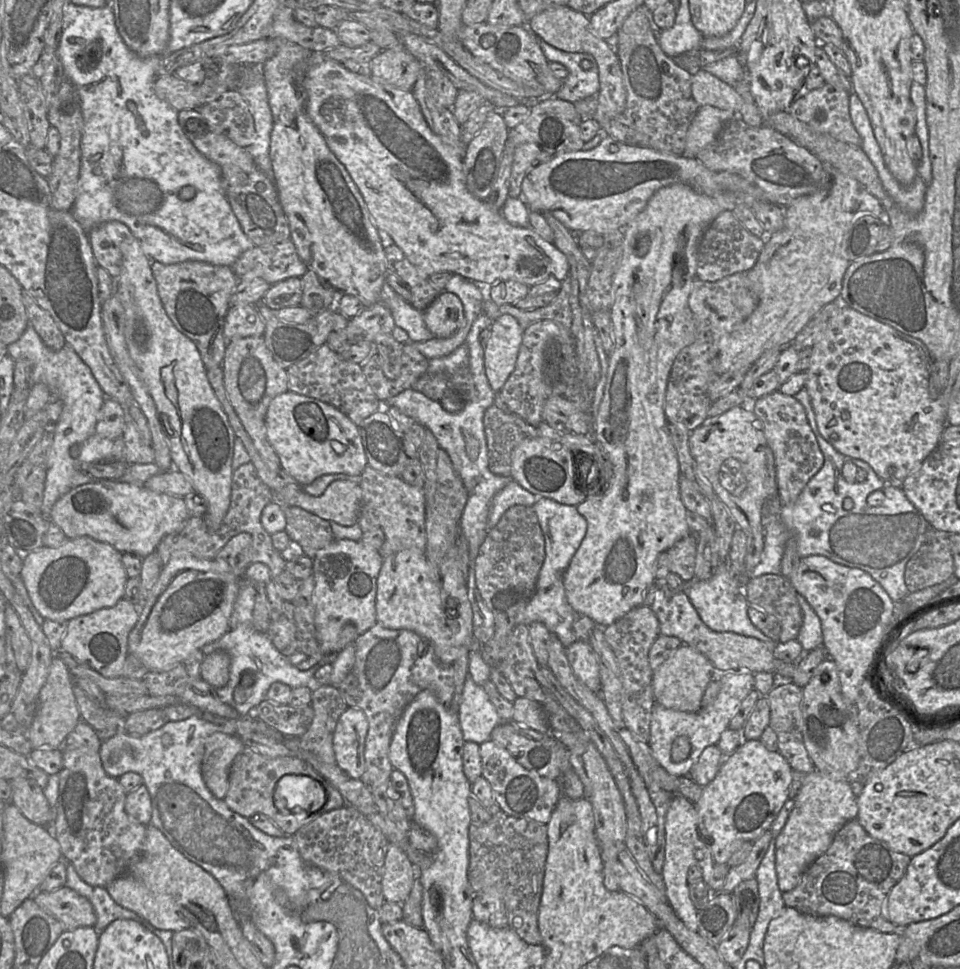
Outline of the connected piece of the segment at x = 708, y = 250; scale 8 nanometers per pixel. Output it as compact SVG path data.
M724 210L708 226L697 245L697 279L716 282L730 275L750 270L766 244L766 237L750 233L734 215Z

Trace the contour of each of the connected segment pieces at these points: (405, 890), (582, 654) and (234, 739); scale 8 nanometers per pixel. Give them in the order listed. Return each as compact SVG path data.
M391 845L384 861L382 893L386 902L403 904L410 895L416 868L407 854L397 845Z
M576 641L566 650L575 677L594 693L600 695L599 664L589 641Z
M215 732L205 741L202 775L210 792L223 799L229 787L230 767L244 744L236 735Z

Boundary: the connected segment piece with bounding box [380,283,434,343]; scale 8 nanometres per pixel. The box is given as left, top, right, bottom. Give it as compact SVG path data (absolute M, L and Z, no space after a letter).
M384 284L380 296L390 311L396 327L405 330L411 342L424 342L434 338L423 320L423 312L405 301L388 284Z

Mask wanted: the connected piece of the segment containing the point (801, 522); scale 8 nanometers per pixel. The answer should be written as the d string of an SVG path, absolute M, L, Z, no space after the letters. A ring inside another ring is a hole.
M802 388L795 398L805 408L808 422L823 453L824 464L805 486L796 502L791 507L782 507L775 481L777 476L775 458L767 446L766 500L768 494L772 494L775 498L770 500L767 512L764 505L764 549L759 563L750 572L750 577L758 578L765 574L781 573L785 543L792 534L796 537L800 558L822 555L837 564L858 568L869 574L893 602L901 602L909 594L904 581L905 566L929 537L931 525L906 497L900 484L887 484L868 463L859 459L848 459L820 435L806 388ZM847 461L867 472L864 482L845 481L841 471ZM881 489L885 494L883 503L877 507L869 506L867 497Z

